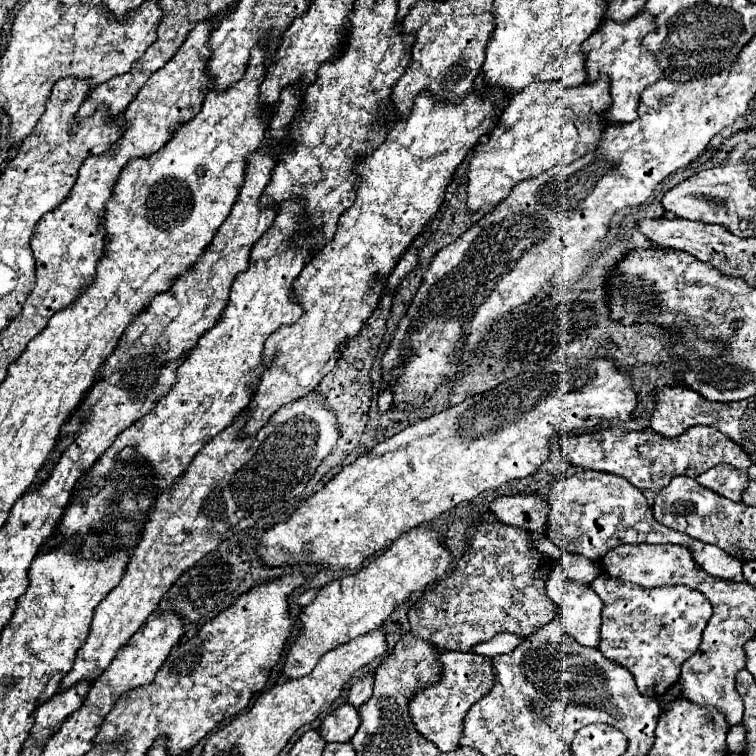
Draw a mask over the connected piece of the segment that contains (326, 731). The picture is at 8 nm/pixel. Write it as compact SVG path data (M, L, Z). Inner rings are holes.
M344 704L322 720L320 736L326 742L350 742L360 726L360 714L354 706Z

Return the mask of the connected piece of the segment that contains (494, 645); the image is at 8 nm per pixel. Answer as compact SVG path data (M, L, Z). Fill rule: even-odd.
M500 634L500 636L494 636L492 640L484 642L484 644L478 644L474 648L476 654L484 654L488 658L494 658L498 654L508 654L512 652L518 644L522 644L524 638L522 636L512 636L512 634Z

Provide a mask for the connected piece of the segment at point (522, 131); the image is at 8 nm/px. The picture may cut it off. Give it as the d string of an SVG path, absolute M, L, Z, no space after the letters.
M600 76L600 80L586 82L576 88L568 88L562 82L538 82L516 92L502 110L488 142L476 146L468 164L466 208L470 212L478 212L484 204L500 204L518 182L534 178L556 164L570 164L592 152L602 134L598 114L608 106L608 76Z

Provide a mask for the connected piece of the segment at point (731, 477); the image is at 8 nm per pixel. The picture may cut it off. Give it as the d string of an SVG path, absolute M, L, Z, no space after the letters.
M714 466L700 474L700 484L728 500L740 502L740 494L748 486L748 476L732 466Z

